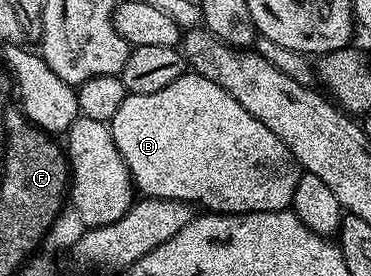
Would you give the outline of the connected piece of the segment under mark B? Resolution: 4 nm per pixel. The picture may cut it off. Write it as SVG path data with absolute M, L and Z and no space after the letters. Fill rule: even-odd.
M185 74L173 86L157 90L157 94L129 94L121 102L121 110L113 114L109 127L113 142L131 171L134 187L138 191L140 188L144 197L180 200L211 214L282 212L291 208L293 190L297 190L301 175L299 163L269 126L261 126L237 98L209 78Z

